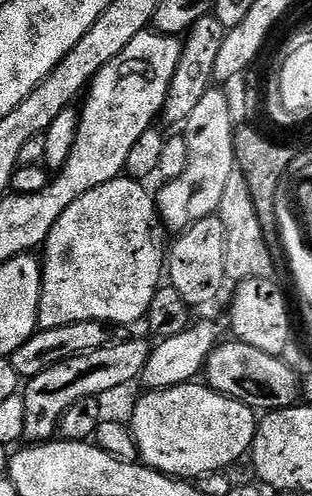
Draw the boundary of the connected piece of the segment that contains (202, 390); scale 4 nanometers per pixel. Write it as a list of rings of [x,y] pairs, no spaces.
[[[190,383],[170,389],[158,388],[146,393],[149,394],[133,409],[131,428],[140,460],[160,473],[166,473],[168,477],[196,479],[208,473],[228,470],[228,465],[235,464],[244,453],[246,456],[252,450],[259,417],[241,401],[217,393],[205,383]]]

